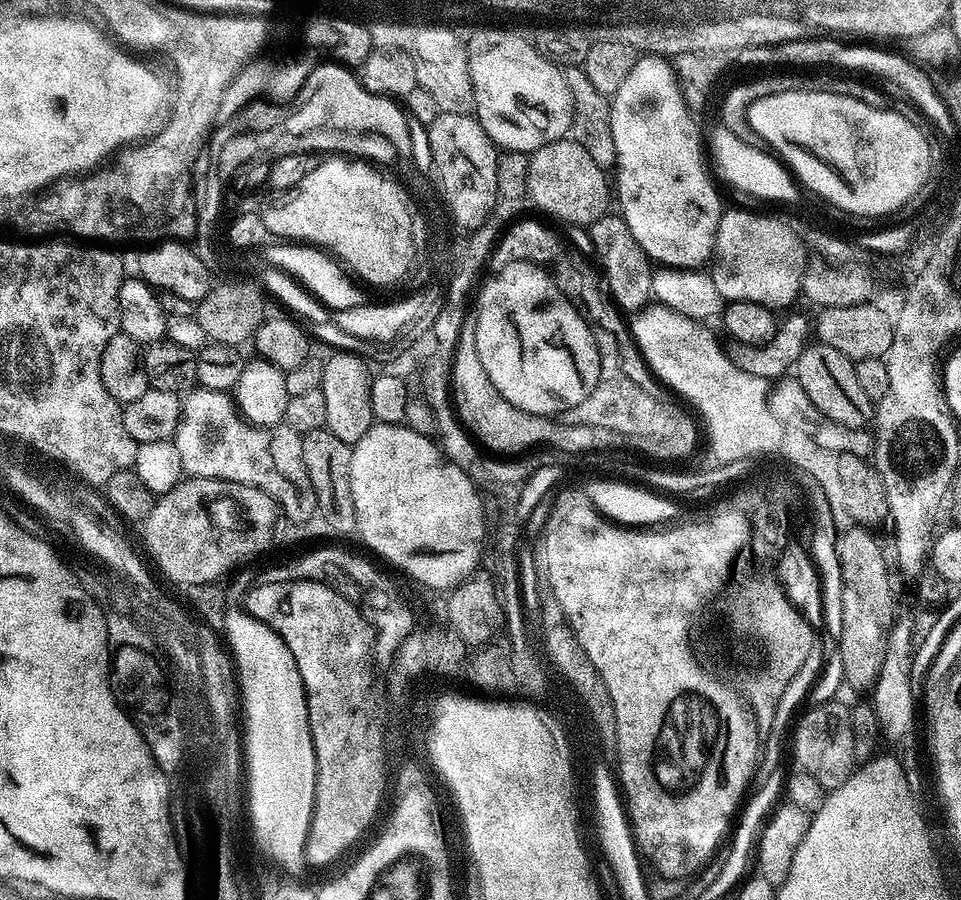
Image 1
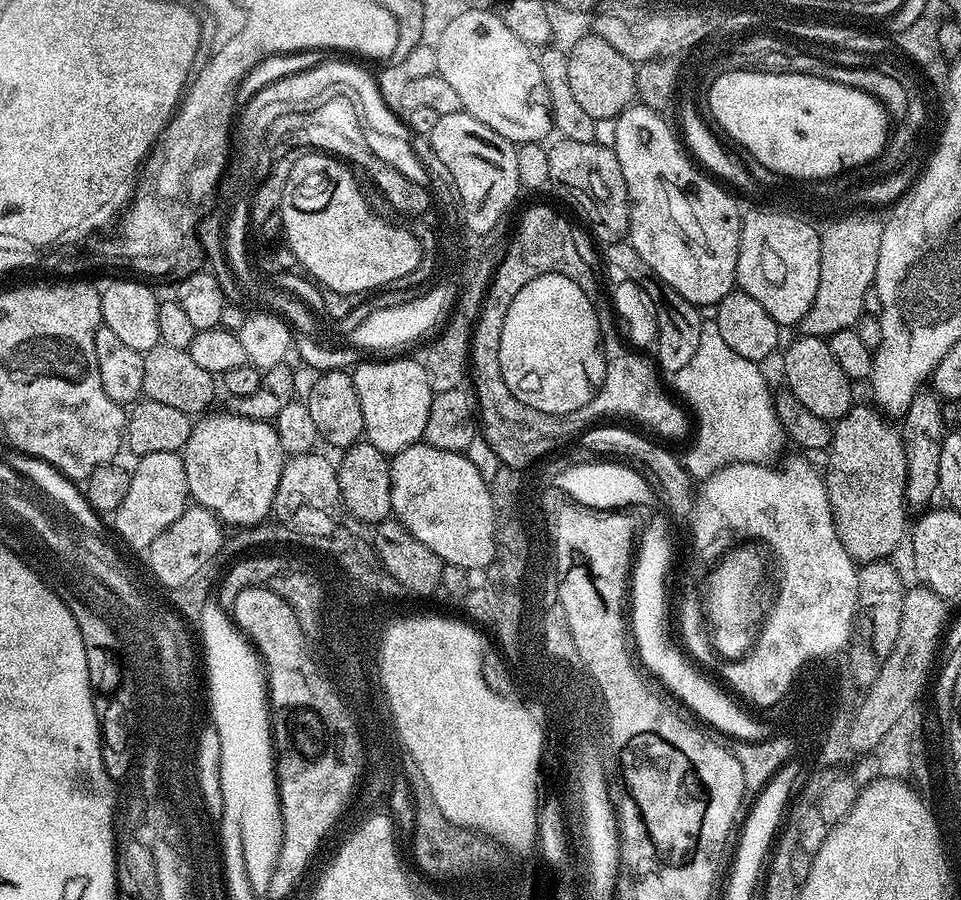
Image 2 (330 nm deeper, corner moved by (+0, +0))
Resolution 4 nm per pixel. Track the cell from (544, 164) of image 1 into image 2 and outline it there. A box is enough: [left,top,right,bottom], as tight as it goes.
[548,138,628,245]

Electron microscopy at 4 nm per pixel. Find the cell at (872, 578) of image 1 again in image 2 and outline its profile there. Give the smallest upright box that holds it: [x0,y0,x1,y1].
[823,403,910,565]

